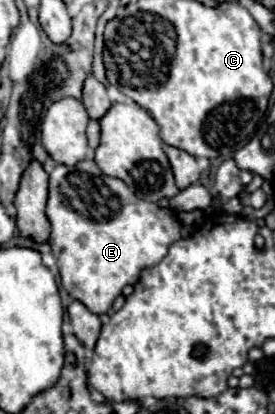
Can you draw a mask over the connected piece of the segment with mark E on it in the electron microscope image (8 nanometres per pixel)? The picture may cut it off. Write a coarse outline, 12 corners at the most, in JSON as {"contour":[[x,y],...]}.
{"contour":[[85,159],[49,175],[67,293],[107,313],[181,237]]}

